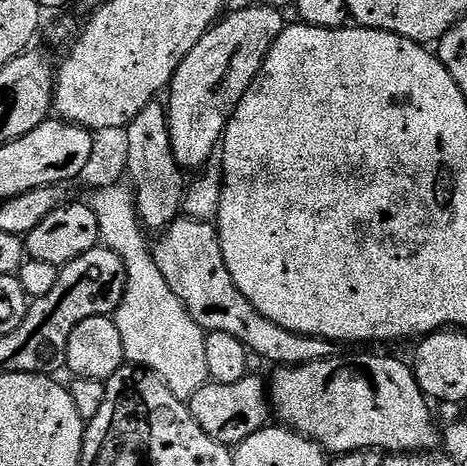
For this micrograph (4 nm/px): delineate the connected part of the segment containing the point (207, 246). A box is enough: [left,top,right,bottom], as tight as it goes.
[152,218,340,366]

